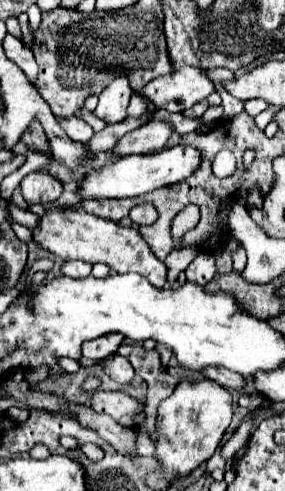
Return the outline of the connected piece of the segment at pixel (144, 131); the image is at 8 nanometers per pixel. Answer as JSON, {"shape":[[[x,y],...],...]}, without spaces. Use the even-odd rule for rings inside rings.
{"shape":[[[153,119],[147,125],[141,125],[133,129],[131,133],[123,135],[117,145],[111,149],[113,155],[117,157],[127,157],[127,155],[149,155],[155,151],[161,151],[171,137],[173,129],[169,123]]]}

